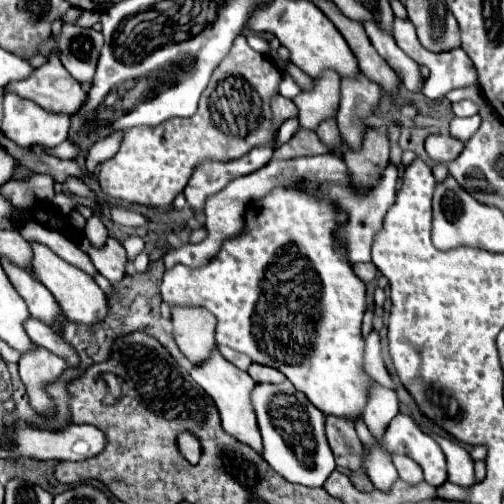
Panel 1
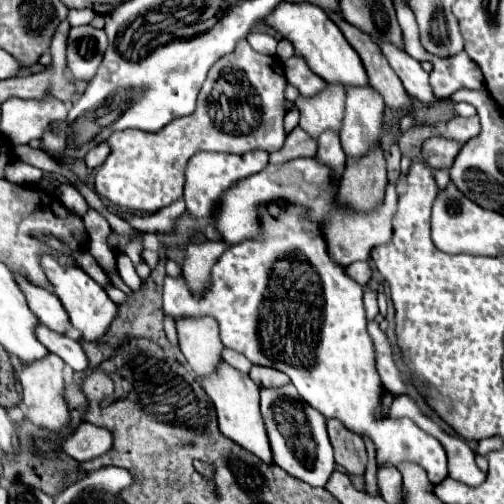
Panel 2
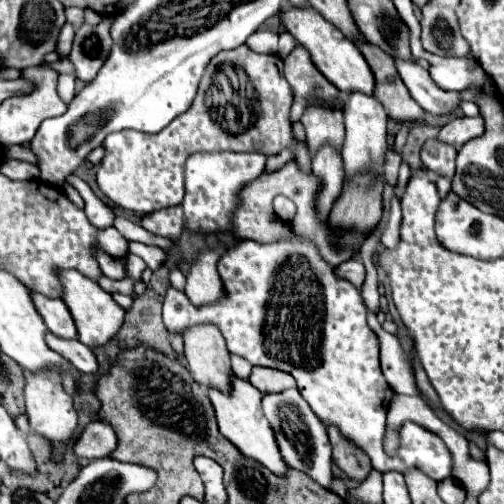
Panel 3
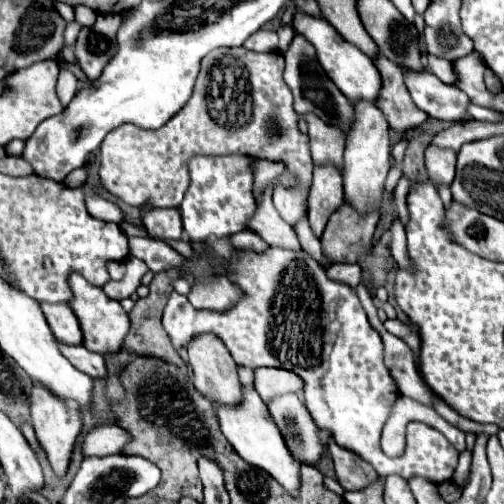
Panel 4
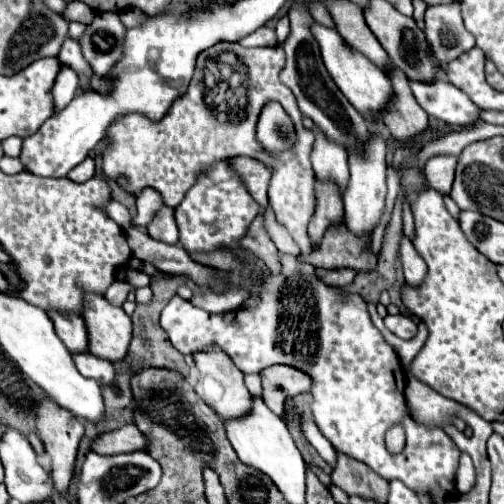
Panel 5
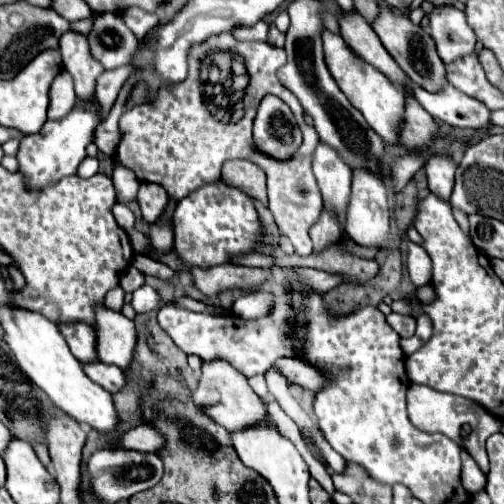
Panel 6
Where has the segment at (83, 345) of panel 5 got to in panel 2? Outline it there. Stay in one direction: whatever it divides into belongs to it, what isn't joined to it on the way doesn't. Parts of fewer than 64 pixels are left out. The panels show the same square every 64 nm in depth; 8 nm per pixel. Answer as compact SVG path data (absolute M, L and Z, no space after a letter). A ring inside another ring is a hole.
M14 274L14 276L16 276L26 300L28 300L28 306L38 316L40 324L44 324L46 328L50 328L58 334L66 334L72 324L70 324L70 318L68 318L64 306L60 304L60 298L56 294L46 292L44 288L38 288L38 286L30 284L20 274Z

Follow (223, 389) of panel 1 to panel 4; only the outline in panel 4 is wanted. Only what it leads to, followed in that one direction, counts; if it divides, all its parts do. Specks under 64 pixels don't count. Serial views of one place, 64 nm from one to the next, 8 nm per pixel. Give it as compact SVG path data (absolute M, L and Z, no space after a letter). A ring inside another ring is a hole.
M244 388L244 398L234 408L224 408L222 404L216 404L218 420L222 434L232 444L232 448L240 454L242 460L248 464L254 464L262 470L266 470L290 496L298 496L300 492L300 460L292 456L292 450L284 442L284 434L280 428L276 428L276 422L272 416L268 416L268 406L262 402L258 392L254 388Z

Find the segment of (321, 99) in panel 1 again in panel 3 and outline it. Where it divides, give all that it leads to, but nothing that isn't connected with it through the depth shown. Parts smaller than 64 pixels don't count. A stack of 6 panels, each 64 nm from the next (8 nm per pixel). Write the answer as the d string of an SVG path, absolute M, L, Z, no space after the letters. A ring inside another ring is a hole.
M308 106L300 120L306 128L306 142L312 154L316 154L324 144L332 144L338 152L342 150L344 116L340 110L328 106Z

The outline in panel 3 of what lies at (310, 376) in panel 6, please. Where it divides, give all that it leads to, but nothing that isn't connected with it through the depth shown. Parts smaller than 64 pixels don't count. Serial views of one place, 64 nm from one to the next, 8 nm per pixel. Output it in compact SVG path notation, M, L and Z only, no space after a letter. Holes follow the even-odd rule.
M252 368L250 384L256 386L262 394L296 388L296 382L292 380L292 376L288 376L288 372L280 372L274 368Z

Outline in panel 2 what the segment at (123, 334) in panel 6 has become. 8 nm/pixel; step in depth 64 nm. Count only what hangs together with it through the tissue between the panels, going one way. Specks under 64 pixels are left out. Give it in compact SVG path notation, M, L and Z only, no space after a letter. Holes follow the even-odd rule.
M52 256L42 258L42 268L44 268L48 280L54 286L56 296L60 298L62 306L66 308L72 326L80 332L80 338L84 342L100 340L108 332L112 322L118 318L118 306L108 298L106 290L102 286L98 286L84 270L80 270L80 268L64 268Z

